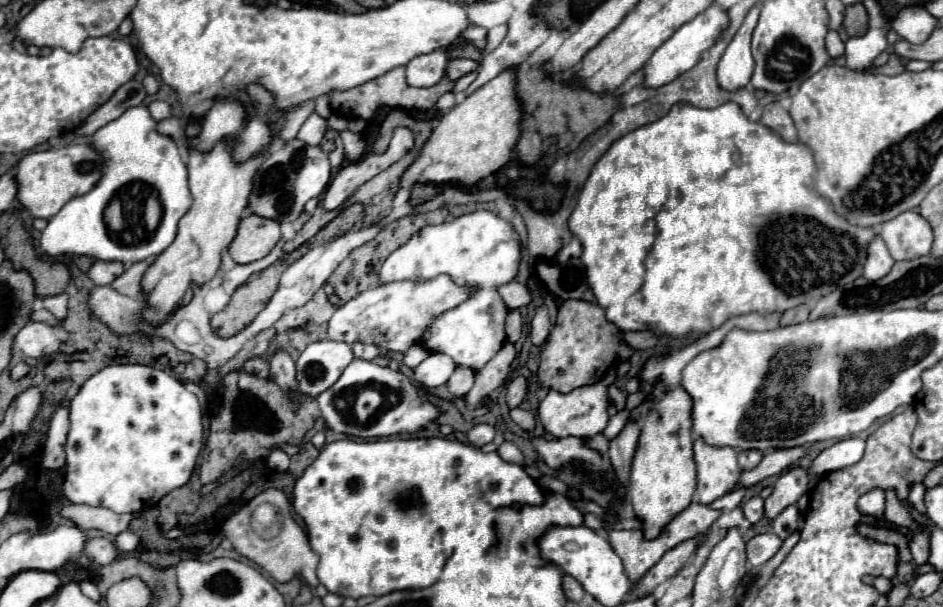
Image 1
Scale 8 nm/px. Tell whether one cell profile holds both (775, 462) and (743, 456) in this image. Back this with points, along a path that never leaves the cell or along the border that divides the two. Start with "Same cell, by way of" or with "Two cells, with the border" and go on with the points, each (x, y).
Two cells, with the border (743, 470), (754, 469), (763, 459), (764, 453)

